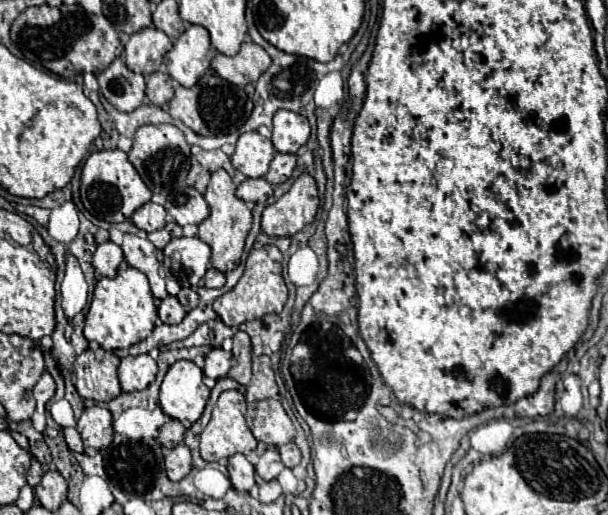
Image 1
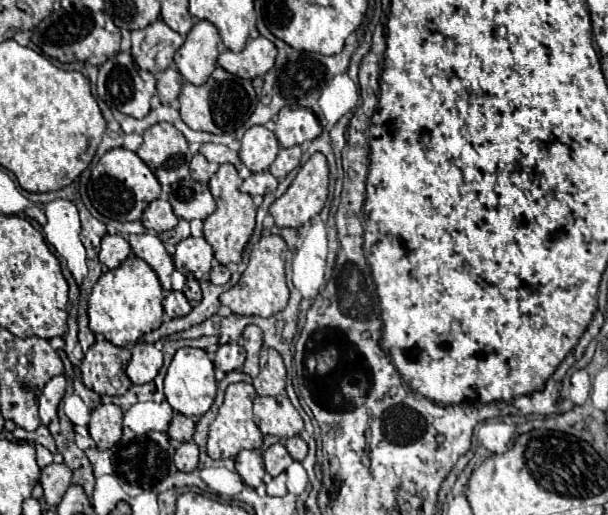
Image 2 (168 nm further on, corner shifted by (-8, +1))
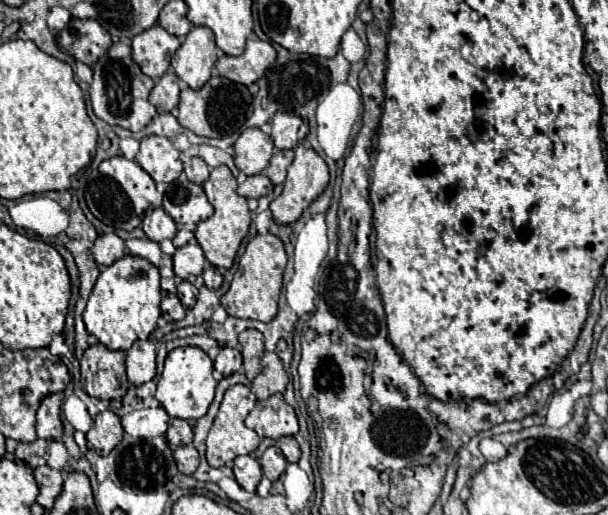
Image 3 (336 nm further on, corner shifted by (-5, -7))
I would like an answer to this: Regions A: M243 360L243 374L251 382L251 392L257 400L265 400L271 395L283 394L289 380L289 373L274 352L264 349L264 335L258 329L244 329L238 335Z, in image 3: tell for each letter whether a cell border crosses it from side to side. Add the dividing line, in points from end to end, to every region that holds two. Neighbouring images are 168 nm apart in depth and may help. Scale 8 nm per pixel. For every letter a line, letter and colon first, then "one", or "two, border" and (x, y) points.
A: two, border (265, 352), (260, 357), (259, 364), (261, 367), (252, 381)

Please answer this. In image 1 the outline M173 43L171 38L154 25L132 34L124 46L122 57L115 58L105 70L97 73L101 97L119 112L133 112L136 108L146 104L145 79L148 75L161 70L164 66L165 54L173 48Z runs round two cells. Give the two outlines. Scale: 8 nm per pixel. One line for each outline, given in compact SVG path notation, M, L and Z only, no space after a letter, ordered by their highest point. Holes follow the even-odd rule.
M152 26L132 34L122 53L122 59L131 72L148 75L161 70L165 54L173 48L173 40L162 30Z
M122 57L97 73L99 92L119 112L133 112L146 104L145 76L131 72Z

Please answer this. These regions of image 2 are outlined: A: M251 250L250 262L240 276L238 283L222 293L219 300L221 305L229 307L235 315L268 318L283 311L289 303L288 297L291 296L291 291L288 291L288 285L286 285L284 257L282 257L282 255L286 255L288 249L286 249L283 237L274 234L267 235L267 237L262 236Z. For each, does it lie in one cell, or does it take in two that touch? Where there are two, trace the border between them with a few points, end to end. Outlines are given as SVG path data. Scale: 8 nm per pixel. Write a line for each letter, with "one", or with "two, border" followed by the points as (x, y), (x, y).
A: one

